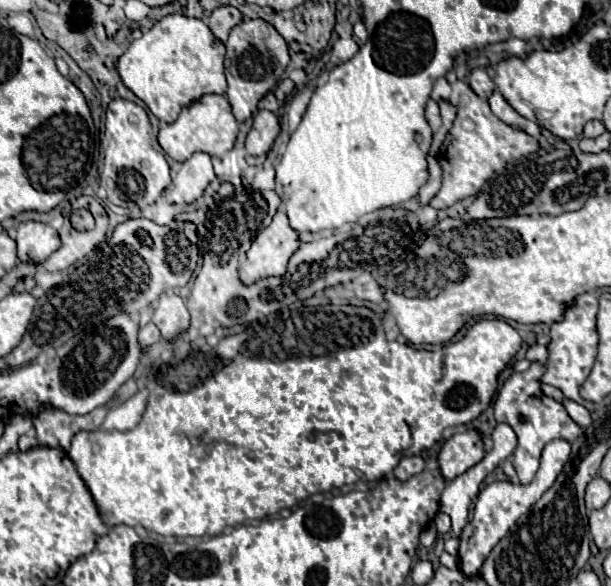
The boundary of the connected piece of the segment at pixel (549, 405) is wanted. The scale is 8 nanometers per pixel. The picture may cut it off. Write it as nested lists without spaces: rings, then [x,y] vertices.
[[[532,362],[526,372],[514,372],[502,386],[502,390],[496,396],[494,402],[494,418],[496,422],[506,422],[514,428],[518,436],[518,448],[514,452],[514,468],[518,472],[518,478],[522,484],[530,484],[538,464],[542,450],[548,442],[552,440],[566,440],[574,442],[582,430],[580,426],[566,414],[564,406],[548,396],[542,394],[540,390],[540,376],[544,374],[544,364],[542,362]]]

